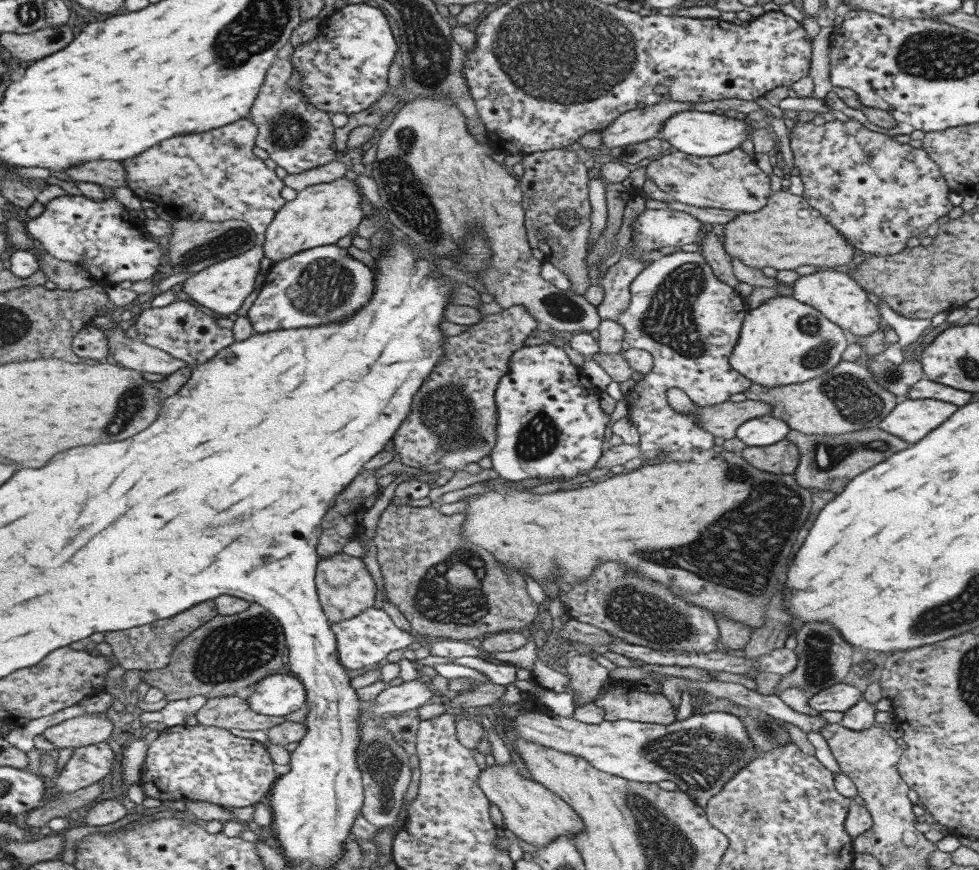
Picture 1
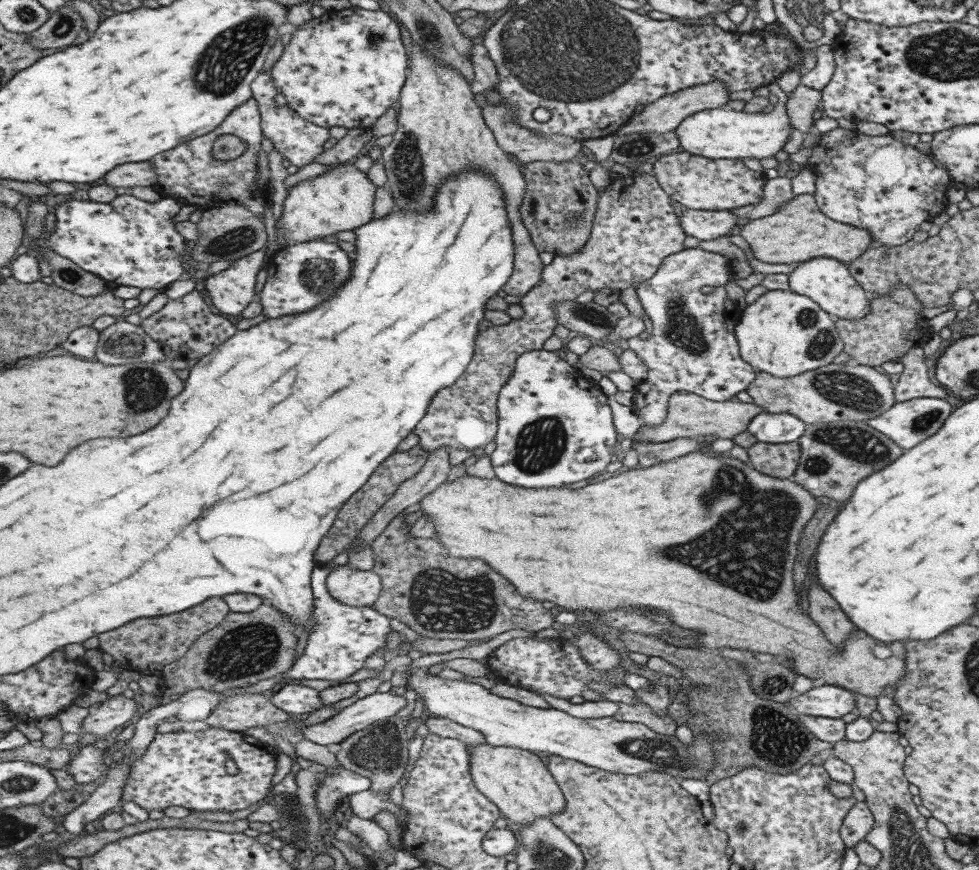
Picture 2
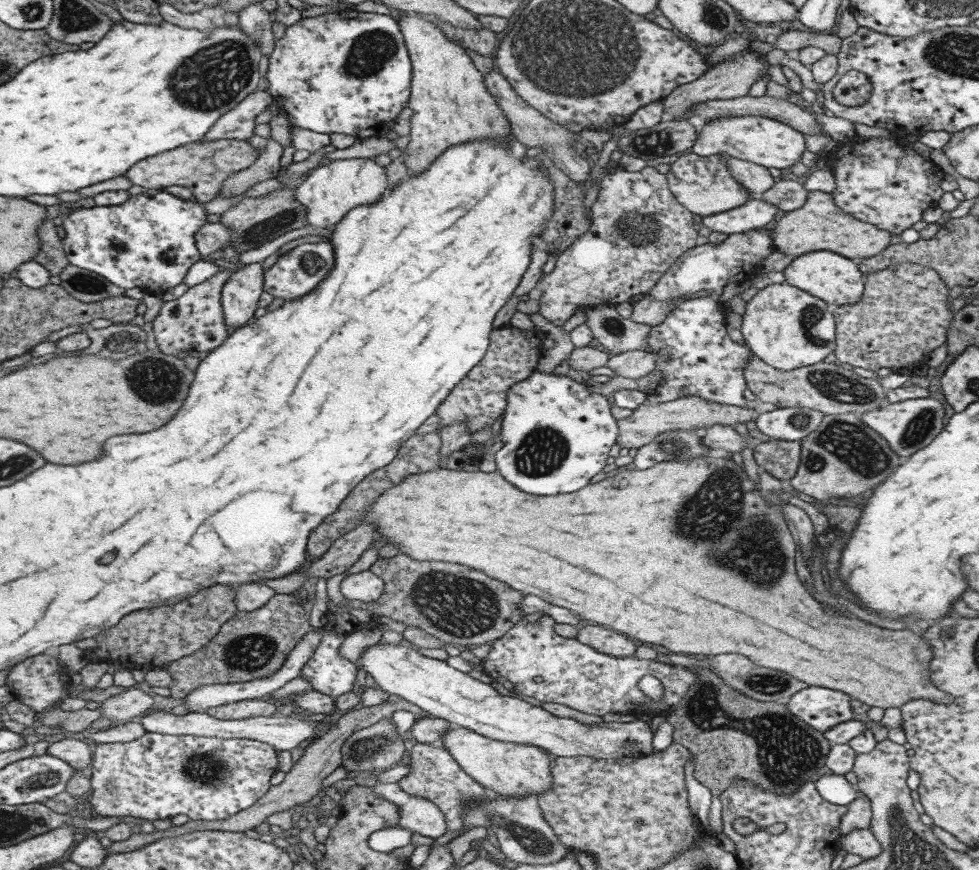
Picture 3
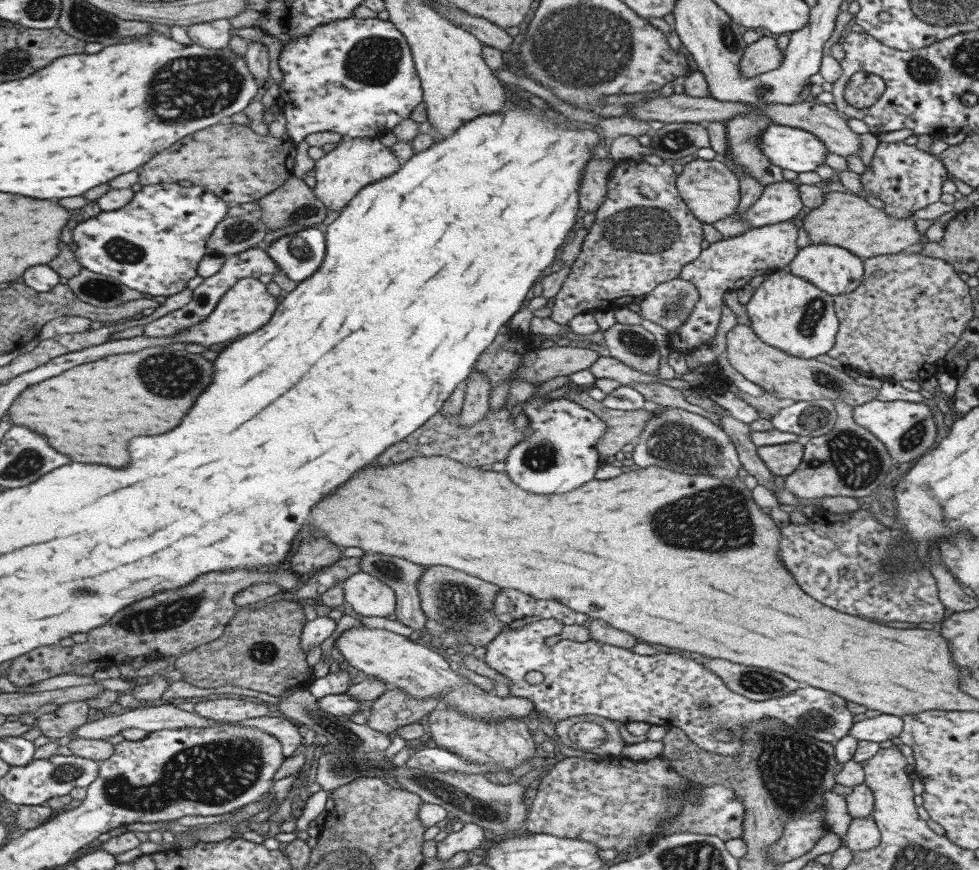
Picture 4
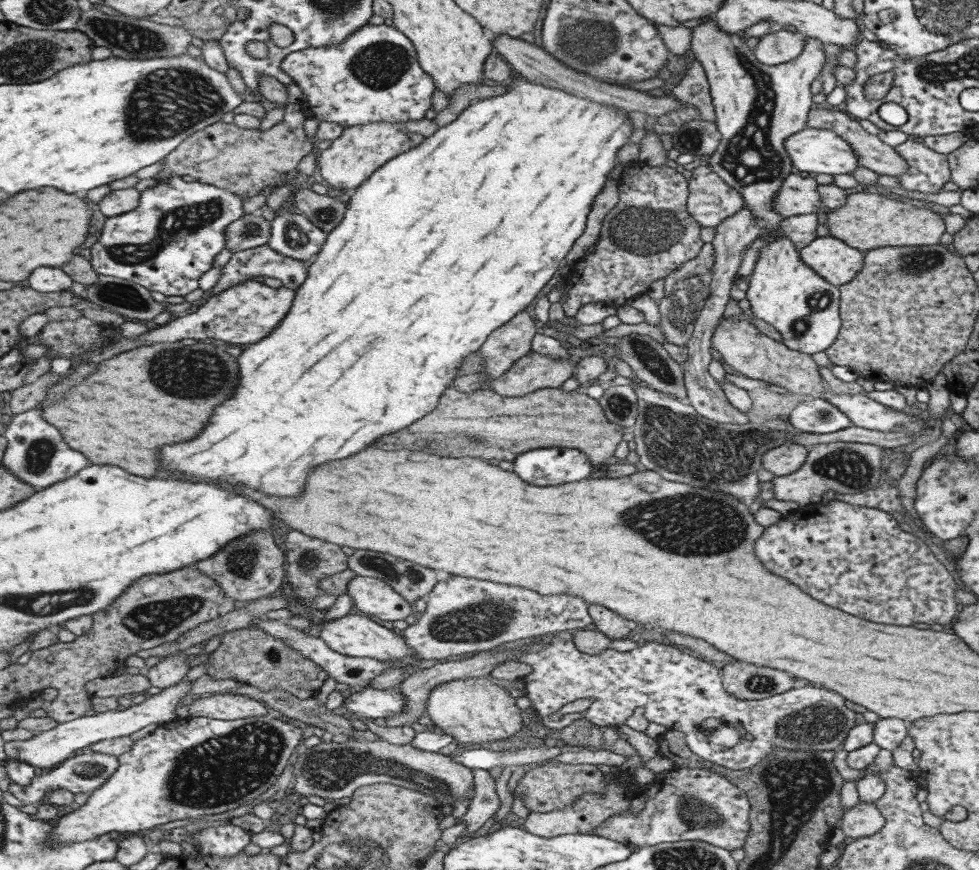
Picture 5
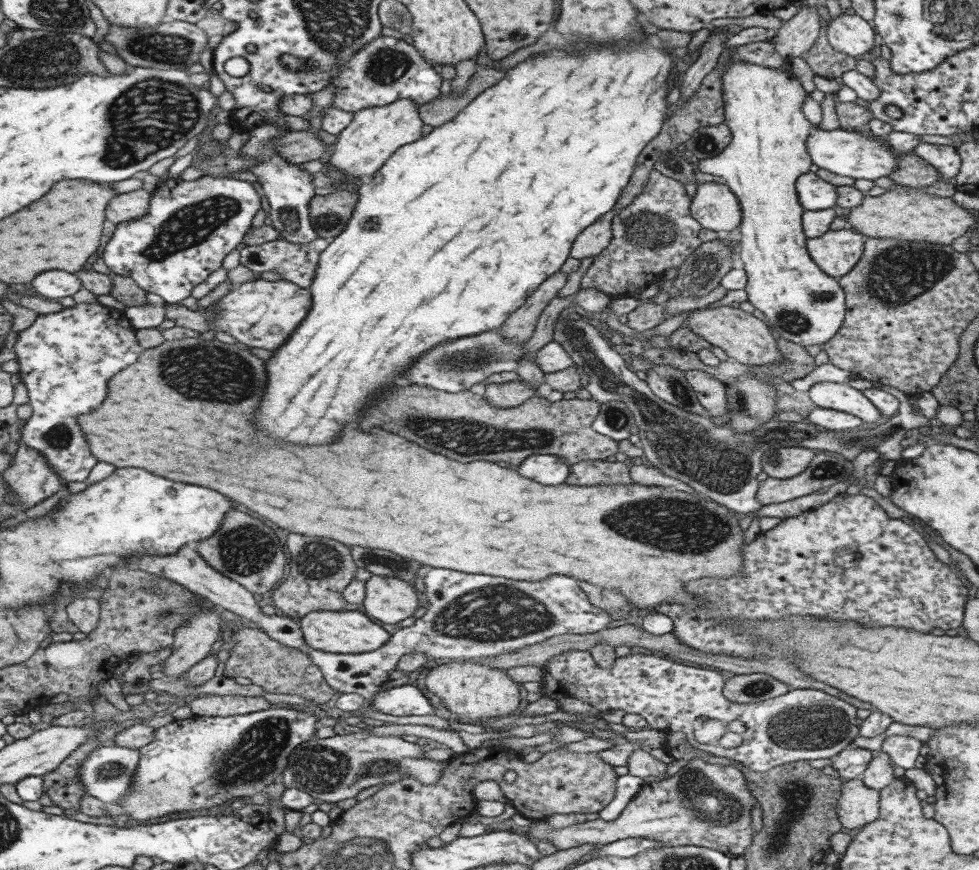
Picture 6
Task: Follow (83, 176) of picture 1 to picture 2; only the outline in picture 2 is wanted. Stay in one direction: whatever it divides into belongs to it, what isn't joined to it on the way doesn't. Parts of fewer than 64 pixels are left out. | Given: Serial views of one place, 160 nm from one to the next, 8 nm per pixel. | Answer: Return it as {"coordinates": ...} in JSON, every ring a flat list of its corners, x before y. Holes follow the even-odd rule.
{"coordinates":[[131,162,121,164,105,174,105,184,120,191,128,191,133,187,156,187,157,173,149,162]]}

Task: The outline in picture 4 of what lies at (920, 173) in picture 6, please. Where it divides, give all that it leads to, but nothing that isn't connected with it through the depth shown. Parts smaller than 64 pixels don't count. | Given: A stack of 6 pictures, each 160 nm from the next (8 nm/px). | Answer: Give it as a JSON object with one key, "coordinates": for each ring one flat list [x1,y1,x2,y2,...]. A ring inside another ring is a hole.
{"coordinates":[[797,101,793,104,770,104,768,107,763,107,762,112,769,120,772,120,773,124,800,128,816,136,824,144,829,154,833,153,843,158,851,155,857,156,857,150,859,150,857,134,849,130,845,119,838,116,836,110,829,109,821,102]]}

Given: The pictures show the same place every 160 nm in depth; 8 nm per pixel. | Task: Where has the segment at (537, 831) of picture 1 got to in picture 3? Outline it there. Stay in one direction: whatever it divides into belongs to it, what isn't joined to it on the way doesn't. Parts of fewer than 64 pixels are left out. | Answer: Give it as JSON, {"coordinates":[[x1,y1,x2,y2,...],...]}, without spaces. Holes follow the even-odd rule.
{"coordinates":[[451,725,441,737,441,742,467,776,496,794,510,798,518,798,521,794,539,795,551,786,549,758,538,747,487,739,468,728]]}

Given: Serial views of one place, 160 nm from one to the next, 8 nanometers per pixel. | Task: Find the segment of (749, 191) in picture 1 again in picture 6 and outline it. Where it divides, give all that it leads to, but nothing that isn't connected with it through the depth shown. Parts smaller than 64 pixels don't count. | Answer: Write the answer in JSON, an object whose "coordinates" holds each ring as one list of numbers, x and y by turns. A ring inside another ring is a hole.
{"coordinates":[[723,182,697,185,695,196,690,200,689,212,701,228,715,233,732,231,741,221,737,198]]}

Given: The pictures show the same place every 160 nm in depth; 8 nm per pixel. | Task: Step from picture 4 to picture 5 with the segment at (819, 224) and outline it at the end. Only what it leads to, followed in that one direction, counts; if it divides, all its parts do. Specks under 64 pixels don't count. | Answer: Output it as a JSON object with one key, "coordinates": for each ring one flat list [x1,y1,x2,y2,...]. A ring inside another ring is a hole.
{"coordinates":[[875,190,853,193,847,196,845,204,831,209,825,218,827,235,861,252,885,246,927,246,939,243,939,237,945,232,940,218,940,209,925,210,913,208,881,196]]}

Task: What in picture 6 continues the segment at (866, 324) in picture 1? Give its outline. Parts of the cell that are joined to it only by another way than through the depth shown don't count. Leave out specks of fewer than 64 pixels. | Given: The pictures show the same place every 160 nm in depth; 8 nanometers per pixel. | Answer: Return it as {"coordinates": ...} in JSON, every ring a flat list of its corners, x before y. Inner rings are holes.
{"coordinates":[[848,227,806,239,807,255,827,276,838,278,861,259,865,238]]}

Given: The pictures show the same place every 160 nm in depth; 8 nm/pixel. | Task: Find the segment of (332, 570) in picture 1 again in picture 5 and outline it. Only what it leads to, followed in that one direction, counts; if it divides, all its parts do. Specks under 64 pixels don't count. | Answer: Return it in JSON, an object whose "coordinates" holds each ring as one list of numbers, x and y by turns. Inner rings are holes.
{"coordinates":[[355,575,346,586,346,594,351,597,352,605,363,612,363,615,375,616,379,620,403,620,409,614,414,614,413,605,403,600,395,591,395,584,385,583,371,577]]}

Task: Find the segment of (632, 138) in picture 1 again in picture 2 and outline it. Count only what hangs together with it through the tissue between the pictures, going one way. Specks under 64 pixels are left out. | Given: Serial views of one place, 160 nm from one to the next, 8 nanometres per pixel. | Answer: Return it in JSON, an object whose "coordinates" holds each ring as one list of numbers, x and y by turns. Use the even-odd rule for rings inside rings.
{"coordinates":[[714,80,707,84,690,86,689,88,684,88,679,92,661,96,661,98,646,104,638,113,633,113,628,119,626,119,623,125,619,126,613,135,631,134,633,132,663,133,669,130,674,130,674,128,680,123,680,120,685,119,686,116,705,109,709,110,717,107,722,108,728,101,727,96,729,93,730,92,726,90,726,86,724,86,722,82]]}

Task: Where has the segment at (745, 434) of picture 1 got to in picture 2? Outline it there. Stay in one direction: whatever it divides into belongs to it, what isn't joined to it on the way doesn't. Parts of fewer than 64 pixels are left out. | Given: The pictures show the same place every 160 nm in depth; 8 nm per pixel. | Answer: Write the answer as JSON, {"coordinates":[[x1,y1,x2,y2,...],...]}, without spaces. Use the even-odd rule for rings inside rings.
{"coordinates":[[761,413,747,425,747,432,757,441,769,444,793,442,802,436,807,424,789,413]]}

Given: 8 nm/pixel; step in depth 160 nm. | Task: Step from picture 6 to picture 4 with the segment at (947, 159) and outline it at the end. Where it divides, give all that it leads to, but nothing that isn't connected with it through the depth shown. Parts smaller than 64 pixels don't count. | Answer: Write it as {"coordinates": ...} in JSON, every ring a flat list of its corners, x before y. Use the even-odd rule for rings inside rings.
{"coordinates":[[901,141,879,142,869,165,859,176,859,184,864,191,871,192,875,199,883,202,883,212,887,212,889,217,907,219,913,212,939,201,945,176,942,162,931,153]]}

